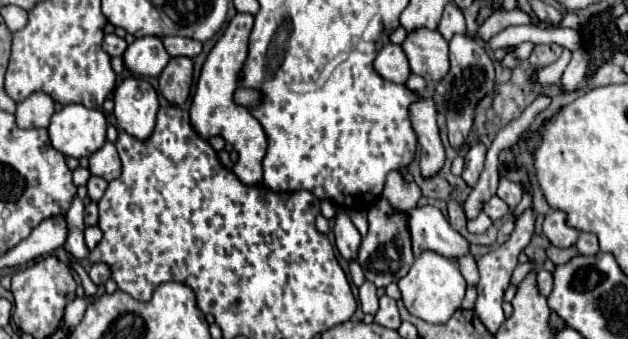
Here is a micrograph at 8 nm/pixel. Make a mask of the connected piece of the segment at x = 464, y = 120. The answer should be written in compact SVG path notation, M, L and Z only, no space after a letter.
M455 35L449 41L449 49L451 49L451 55L449 55L451 71L447 73L447 77L443 77L437 83L433 99L437 103L437 111L447 119L451 145L461 147L471 131L477 101L485 97L485 93L491 93L495 87L495 69L493 69L493 59L485 51L485 47L479 41L475 41L471 35Z

